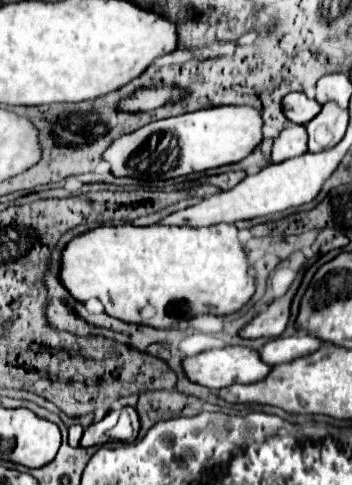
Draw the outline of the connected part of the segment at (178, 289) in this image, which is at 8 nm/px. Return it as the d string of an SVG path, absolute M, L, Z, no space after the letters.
M214 224L214 226L206 226L206 228L178 228L178 226L102 226L102 228L94 228L88 230L76 238L72 238L66 248L62 250L62 260L60 260L60 284L70 292L70 296L76 302L86 302L90 298L96 298L104 304L104 310L108 316L118 318L122 322L130 322L130 324L146 324L152 328L170 328L174 322L178 320L186 320L190 316L198 316L198 314L214 314L214 316L226 316L232 312L238 312L254 294L254 278L248 274L248 258L242 250L242 244L238 240L238 230L234 224Z

